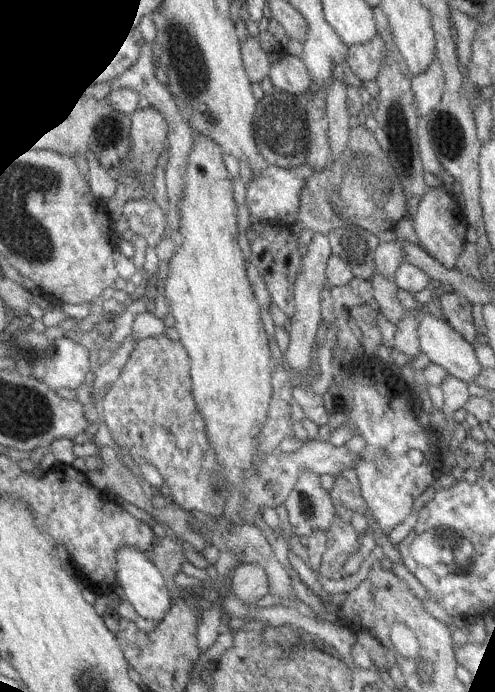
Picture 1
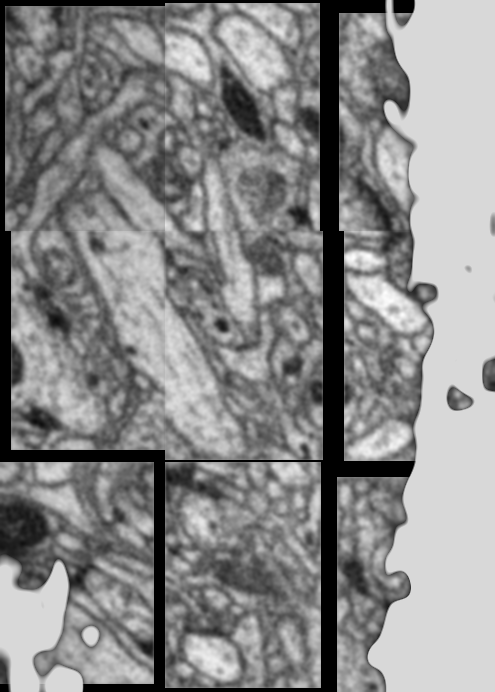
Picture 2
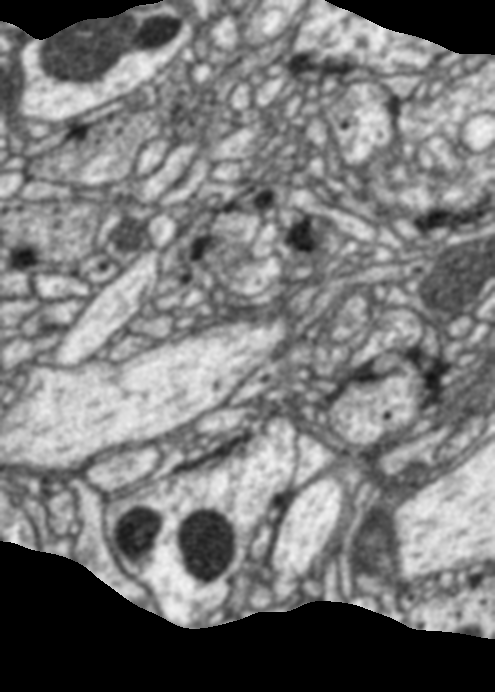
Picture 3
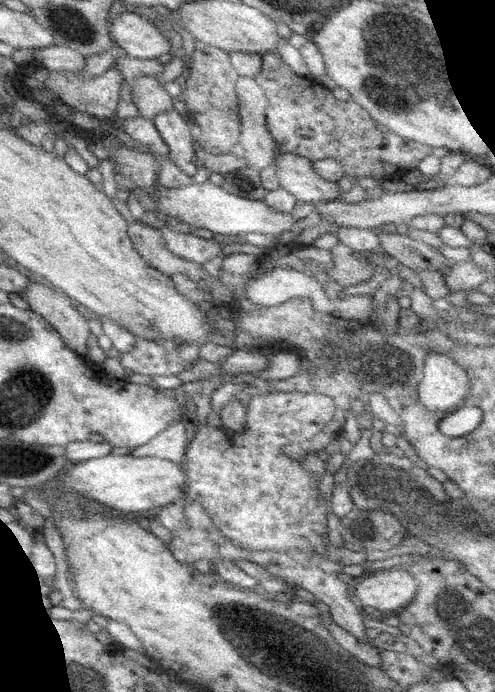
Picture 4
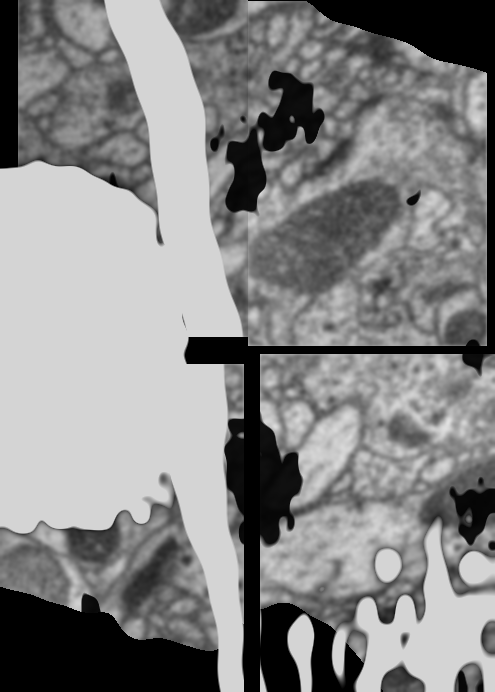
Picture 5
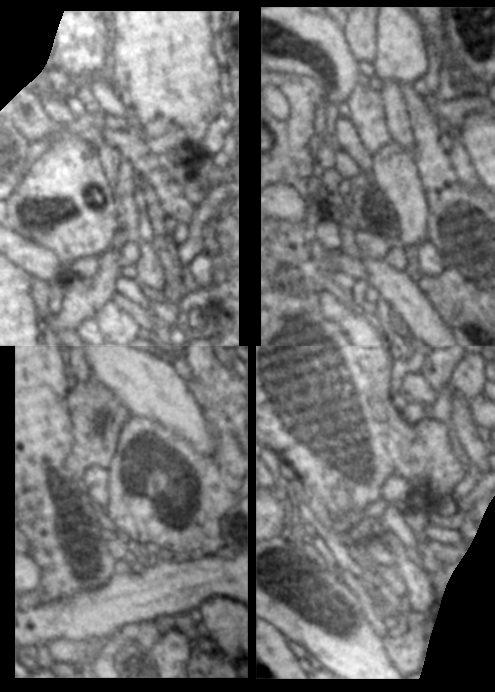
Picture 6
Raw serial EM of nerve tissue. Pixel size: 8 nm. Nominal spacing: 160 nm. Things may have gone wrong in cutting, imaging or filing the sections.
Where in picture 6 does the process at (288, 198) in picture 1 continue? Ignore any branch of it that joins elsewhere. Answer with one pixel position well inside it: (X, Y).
(366, 112)

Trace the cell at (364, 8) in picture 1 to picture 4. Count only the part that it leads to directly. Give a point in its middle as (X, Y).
(138, 37)

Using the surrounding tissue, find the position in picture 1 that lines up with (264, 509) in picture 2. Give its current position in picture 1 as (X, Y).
(257, 484)

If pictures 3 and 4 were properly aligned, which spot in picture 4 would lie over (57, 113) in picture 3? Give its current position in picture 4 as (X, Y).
(320, 63)

